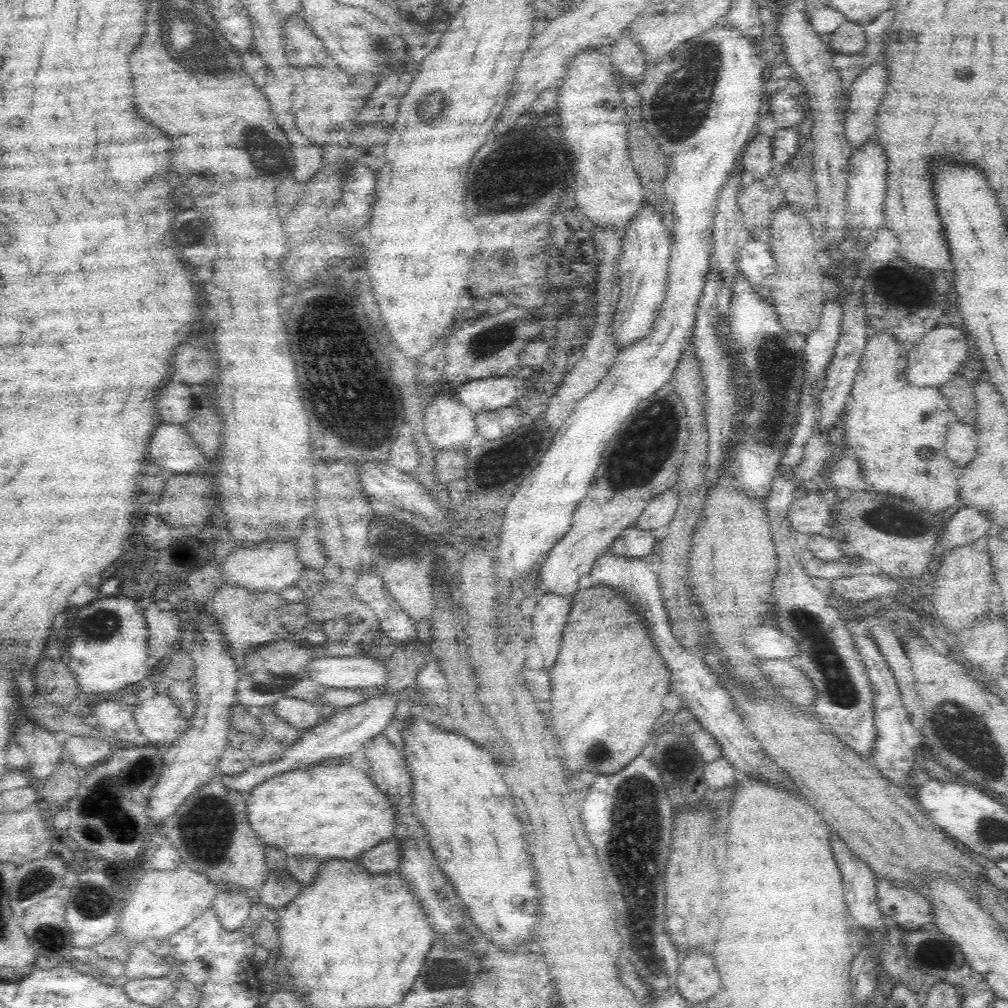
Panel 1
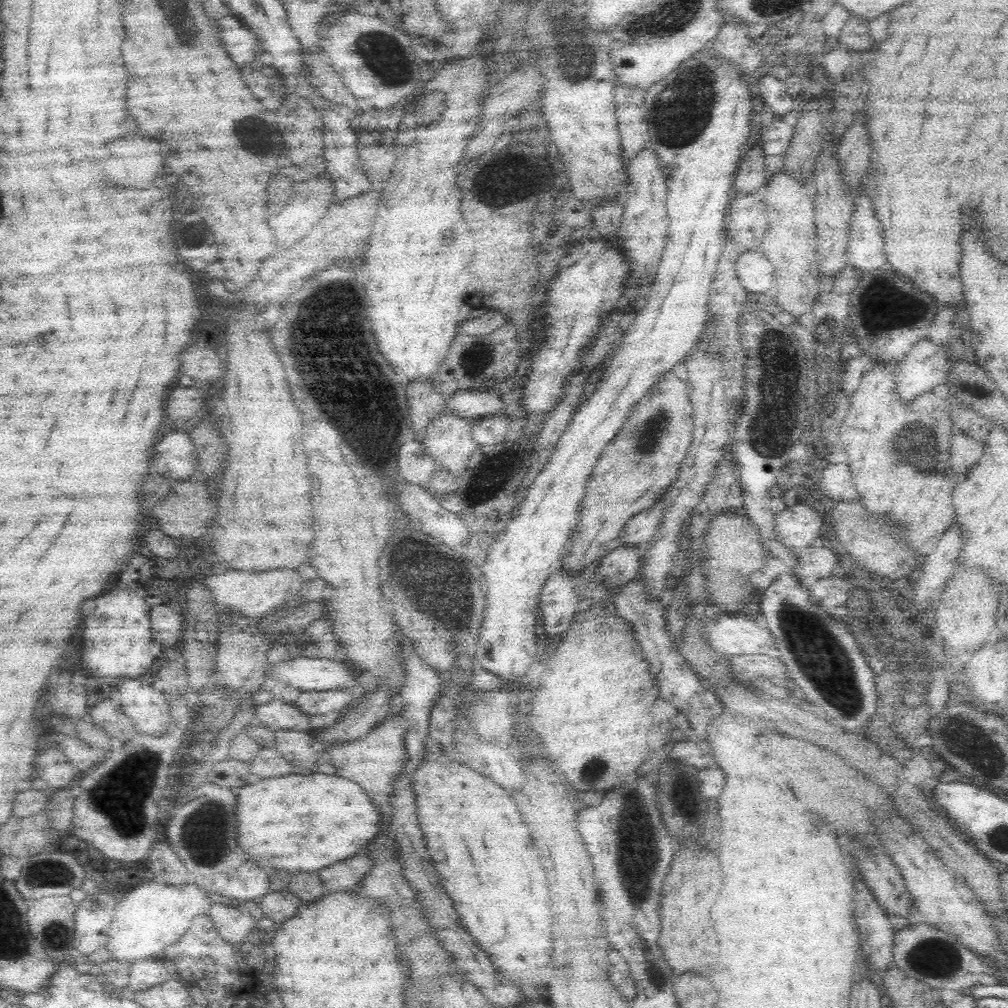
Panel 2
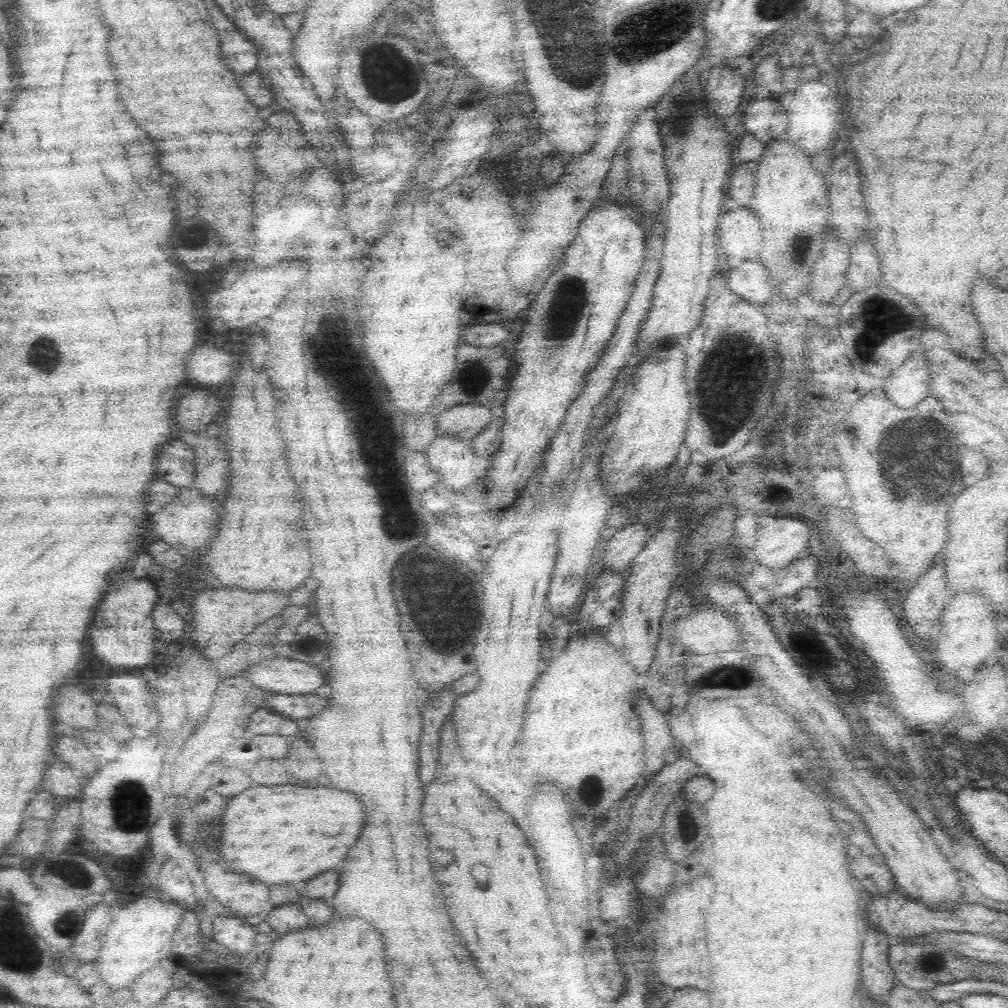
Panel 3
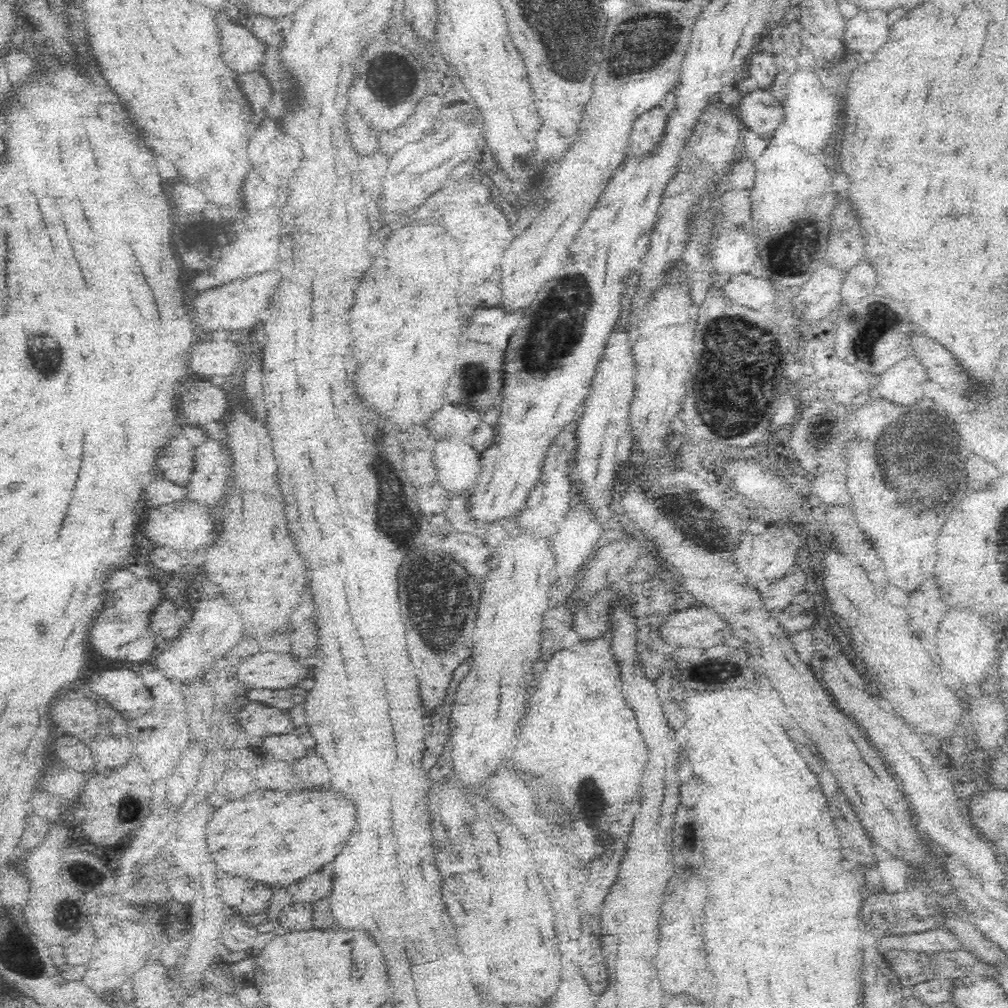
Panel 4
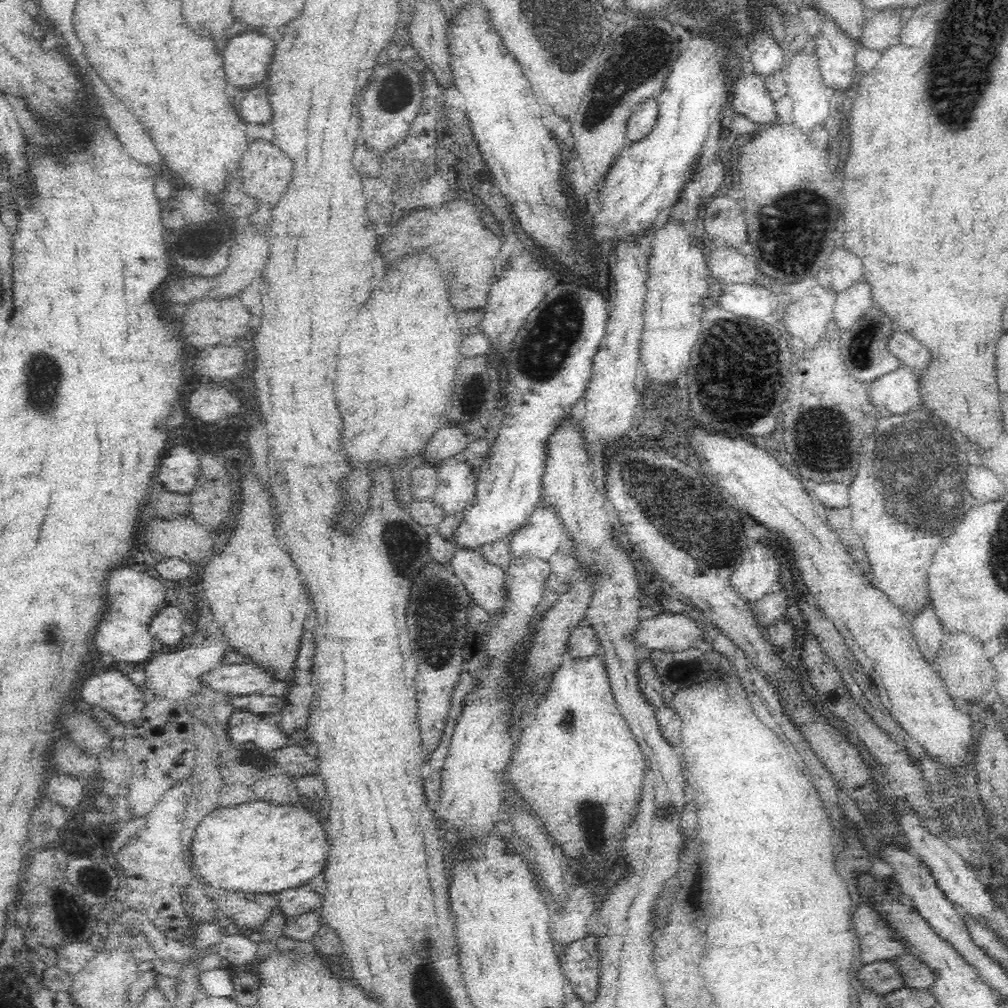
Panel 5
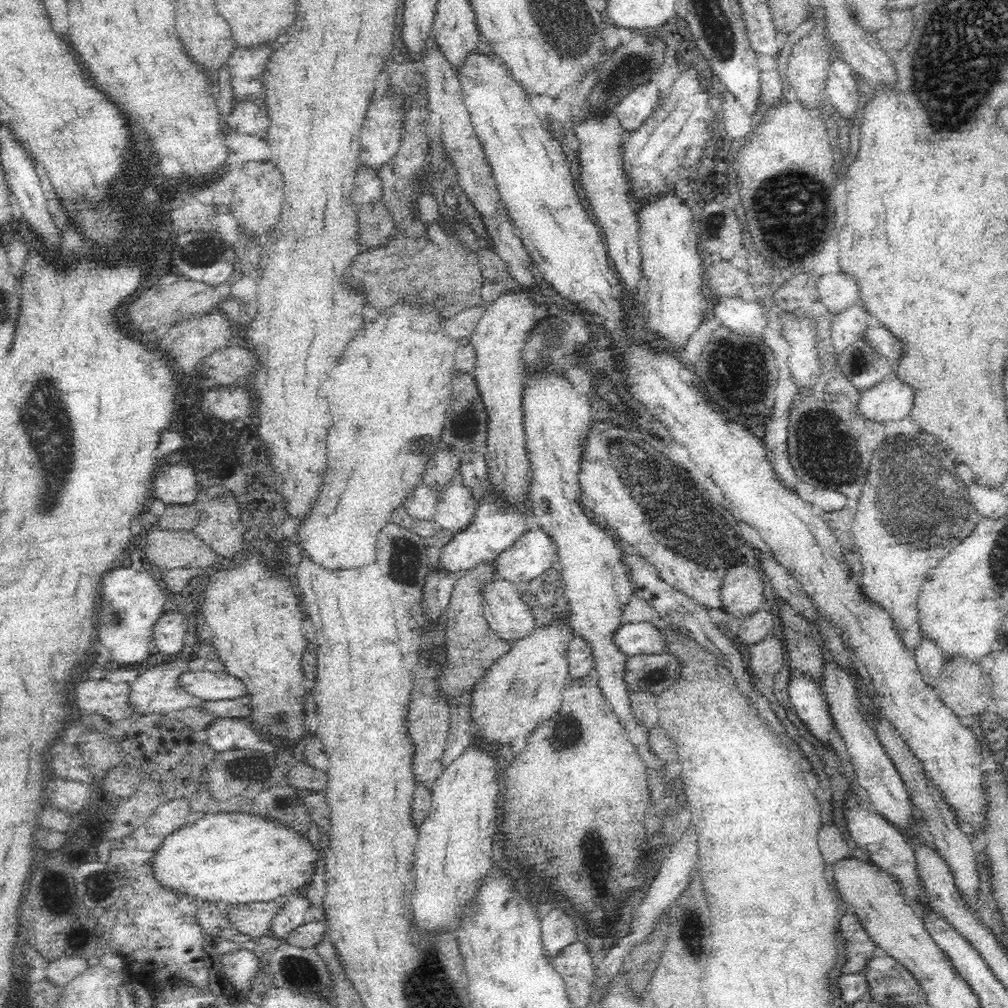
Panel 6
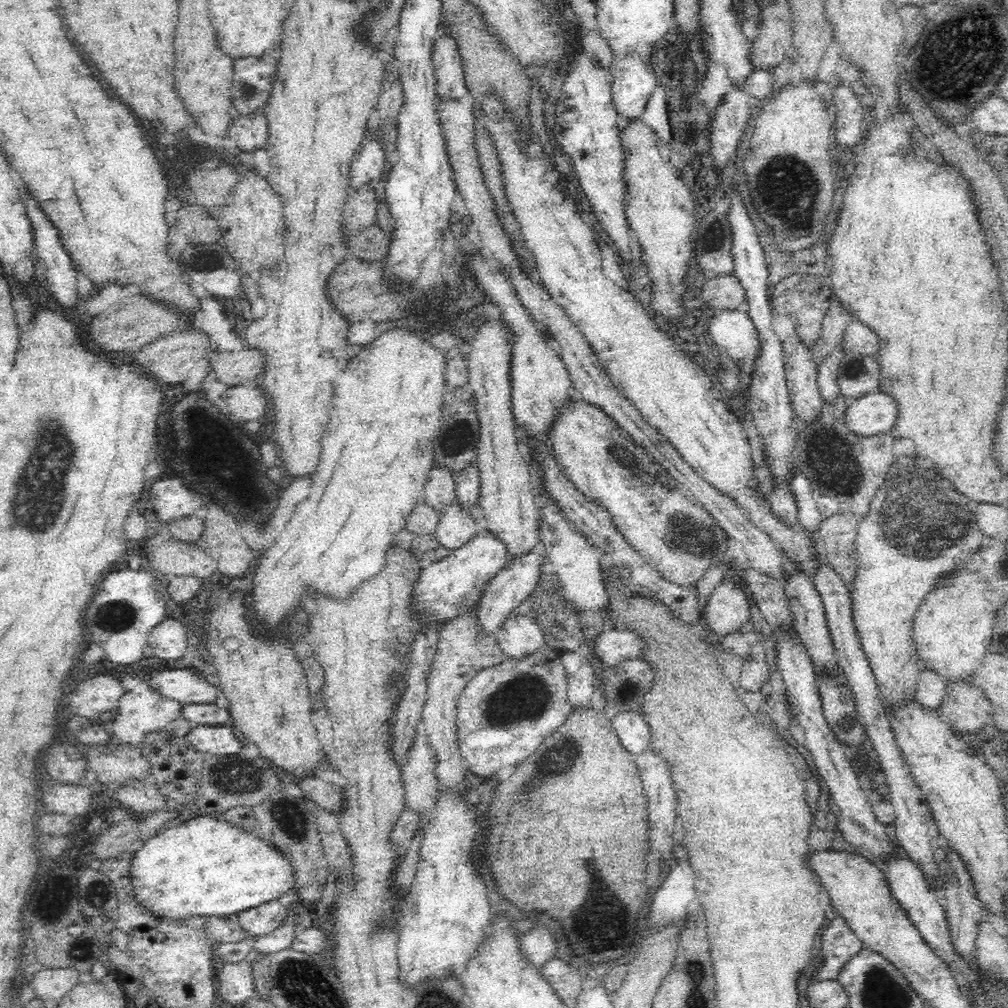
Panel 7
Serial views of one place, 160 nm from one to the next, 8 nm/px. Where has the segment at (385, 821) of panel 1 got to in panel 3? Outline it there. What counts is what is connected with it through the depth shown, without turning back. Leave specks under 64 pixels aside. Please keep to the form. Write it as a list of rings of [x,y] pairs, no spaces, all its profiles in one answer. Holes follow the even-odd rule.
[[[300,786],[252,787],[228,800],[222,814],[218,848],[224,864],[230,872],[248,874],[268,886],[280,886],[290,882],[304,882],[322,872],[338,868],[346,852],[356,842],[356,836],[364,826],[362,802],[348,792],[332,788],[300,788]]]

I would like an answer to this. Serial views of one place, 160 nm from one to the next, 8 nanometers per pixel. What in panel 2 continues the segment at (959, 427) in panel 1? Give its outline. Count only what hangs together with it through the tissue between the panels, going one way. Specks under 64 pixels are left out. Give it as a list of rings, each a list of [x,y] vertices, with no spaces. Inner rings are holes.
[[[958,432],[951,436],[952,446],[949,450],[951,467],[955,469],[960,478],[967,474],[980,462],[984,454],[984,444],[978,442],[978,436],[970,438]]]

